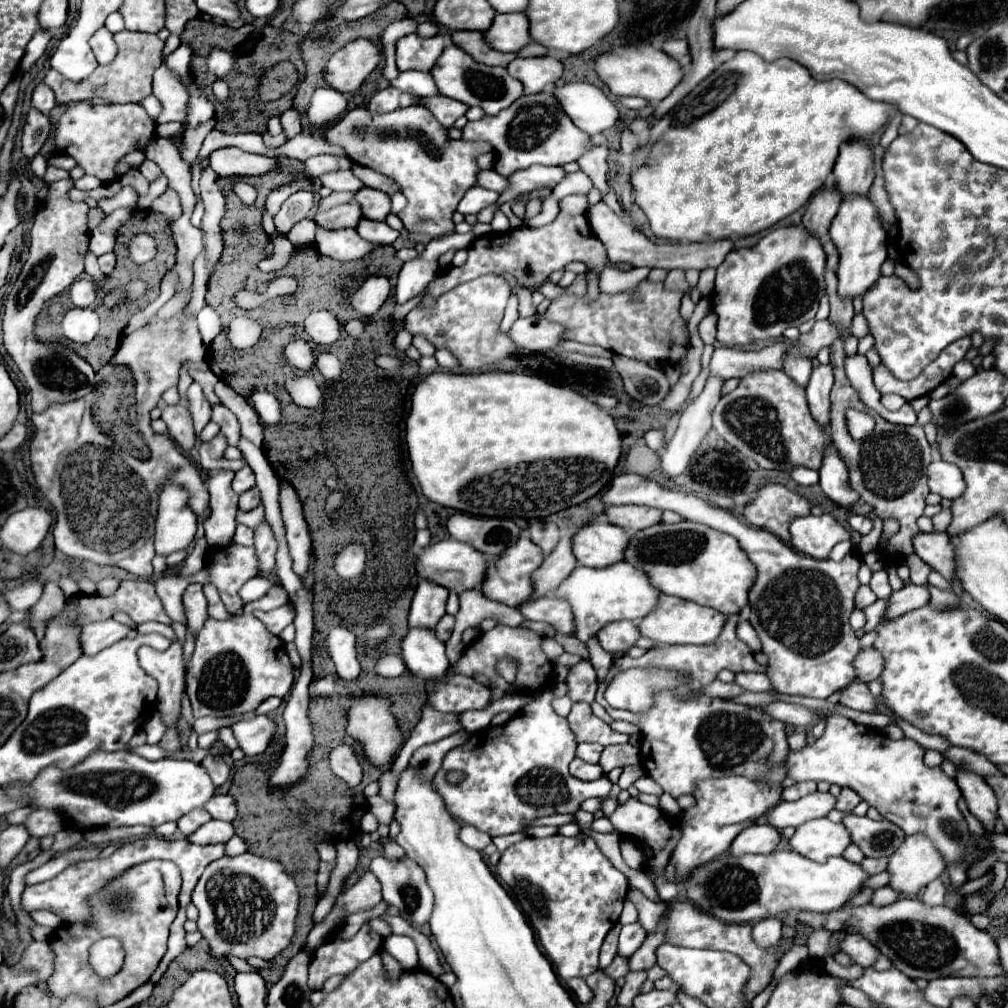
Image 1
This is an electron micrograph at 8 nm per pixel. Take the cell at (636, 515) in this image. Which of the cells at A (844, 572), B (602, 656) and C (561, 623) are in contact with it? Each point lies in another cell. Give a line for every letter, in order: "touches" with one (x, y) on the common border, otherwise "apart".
A: touches (635, 504)
B: apart
C: apart

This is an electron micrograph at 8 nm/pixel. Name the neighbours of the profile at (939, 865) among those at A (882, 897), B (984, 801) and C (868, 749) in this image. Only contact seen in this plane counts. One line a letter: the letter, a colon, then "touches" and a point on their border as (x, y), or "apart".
A: touches (894, 890)
B: apart
C: touches (933, 843)

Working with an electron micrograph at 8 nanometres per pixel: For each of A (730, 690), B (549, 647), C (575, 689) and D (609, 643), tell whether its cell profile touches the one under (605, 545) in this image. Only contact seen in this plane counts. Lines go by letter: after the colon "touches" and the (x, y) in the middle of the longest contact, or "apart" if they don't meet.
A: apart
B: apart
C: apart
D: apart

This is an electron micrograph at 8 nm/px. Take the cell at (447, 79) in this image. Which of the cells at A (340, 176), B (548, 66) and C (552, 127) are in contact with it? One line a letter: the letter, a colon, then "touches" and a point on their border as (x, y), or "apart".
A: apart
B: touches (516, 79)
C: touches (504, 108)

